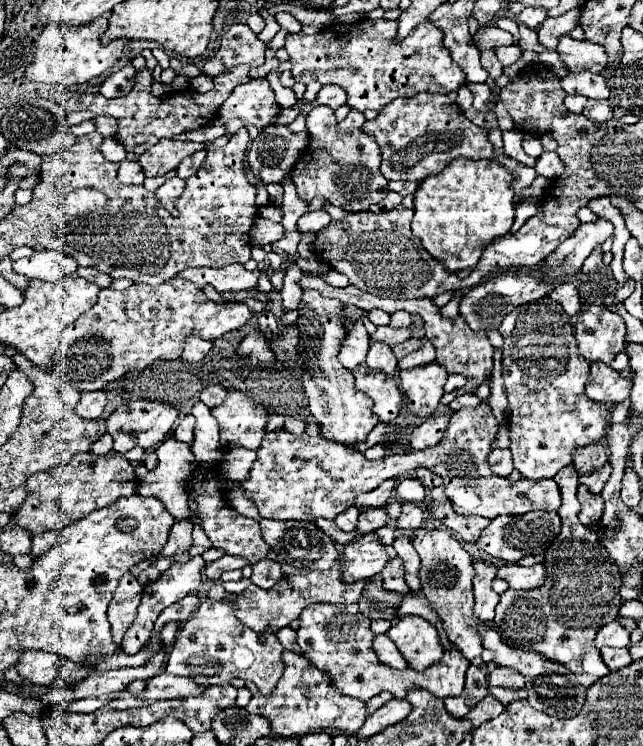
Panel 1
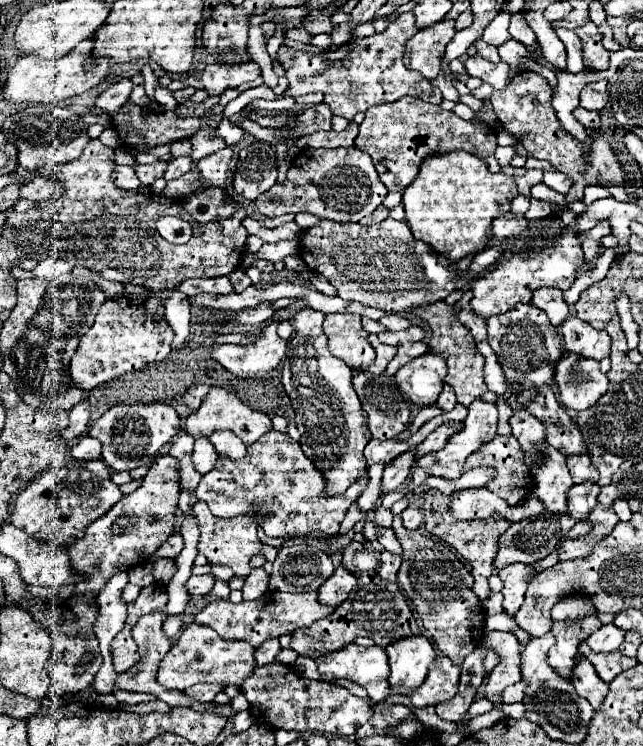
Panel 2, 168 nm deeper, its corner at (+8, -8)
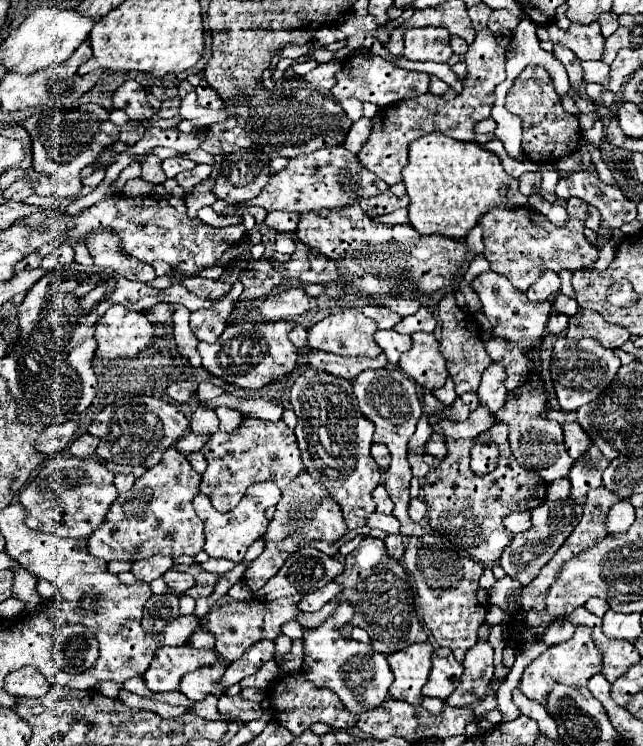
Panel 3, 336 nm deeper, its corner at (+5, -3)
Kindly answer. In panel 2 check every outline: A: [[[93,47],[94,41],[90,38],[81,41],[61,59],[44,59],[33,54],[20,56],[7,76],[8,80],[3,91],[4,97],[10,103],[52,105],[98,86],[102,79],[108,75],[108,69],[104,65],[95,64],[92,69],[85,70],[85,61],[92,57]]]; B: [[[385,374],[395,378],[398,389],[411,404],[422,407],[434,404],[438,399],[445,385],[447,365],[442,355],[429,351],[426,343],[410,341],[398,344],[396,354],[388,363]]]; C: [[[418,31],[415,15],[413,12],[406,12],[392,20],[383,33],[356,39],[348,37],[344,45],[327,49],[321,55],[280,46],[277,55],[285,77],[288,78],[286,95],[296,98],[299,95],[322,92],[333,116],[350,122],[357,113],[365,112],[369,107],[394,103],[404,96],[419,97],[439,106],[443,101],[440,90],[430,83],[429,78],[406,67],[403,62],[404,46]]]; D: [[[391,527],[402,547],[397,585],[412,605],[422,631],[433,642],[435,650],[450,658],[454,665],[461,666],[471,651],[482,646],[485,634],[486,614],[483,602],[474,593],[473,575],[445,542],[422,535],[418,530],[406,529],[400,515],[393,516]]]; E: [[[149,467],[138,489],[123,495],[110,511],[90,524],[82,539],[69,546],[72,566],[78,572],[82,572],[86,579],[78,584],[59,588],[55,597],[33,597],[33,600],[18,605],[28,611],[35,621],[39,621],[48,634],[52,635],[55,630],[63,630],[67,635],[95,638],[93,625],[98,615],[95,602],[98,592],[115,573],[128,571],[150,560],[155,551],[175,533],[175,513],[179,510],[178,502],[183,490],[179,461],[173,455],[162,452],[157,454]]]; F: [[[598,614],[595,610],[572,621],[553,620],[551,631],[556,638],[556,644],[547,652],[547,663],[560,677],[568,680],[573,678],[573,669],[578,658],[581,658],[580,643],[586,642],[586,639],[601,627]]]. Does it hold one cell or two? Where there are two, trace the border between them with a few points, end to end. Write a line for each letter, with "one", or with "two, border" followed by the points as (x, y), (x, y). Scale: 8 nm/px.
A: one
B: two, border (428, 351), (426, 350), (406, 362), (394, 376)
C: one
D: one
E: one
F: one

